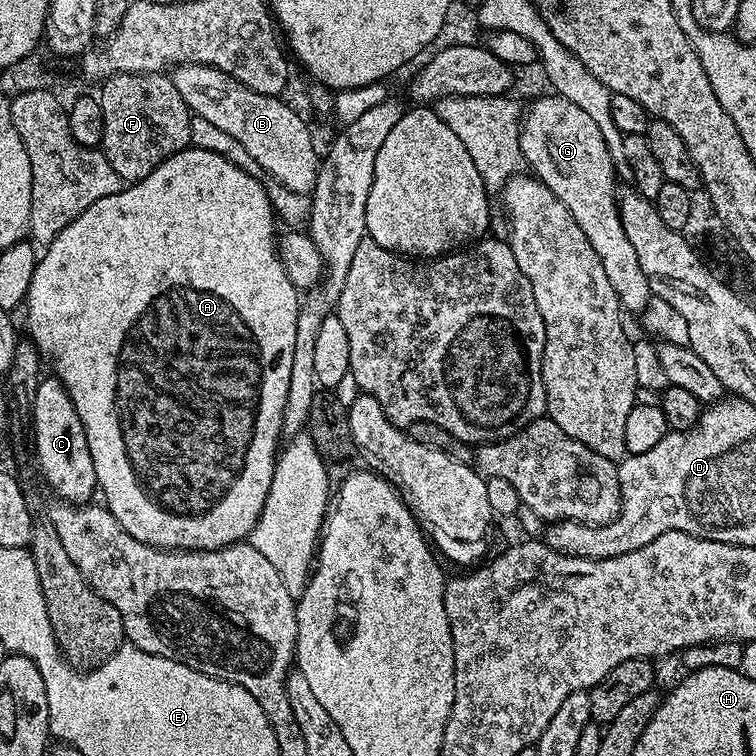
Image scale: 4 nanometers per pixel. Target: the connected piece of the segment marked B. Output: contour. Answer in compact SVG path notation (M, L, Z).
M177 64L171 69L170 79L178 94L182 94L189 112L198 118L206 118L206 122L218 126L218 130L226 130L226 134L250 154L261 173L269 172L281 188L311 193L318 169L316 144L307 122L284 98L258 94L230 74L201 64Z

